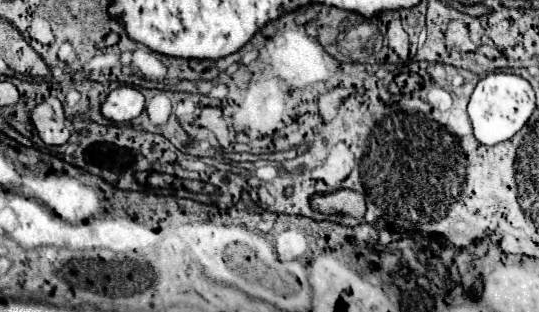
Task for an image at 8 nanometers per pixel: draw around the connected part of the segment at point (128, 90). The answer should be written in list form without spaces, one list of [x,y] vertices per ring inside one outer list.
[[[121,85],[115,91],[111,91],[101,107],[103,115],[115,123],[129,123],[131,119],[139,117],[145,109],[145,99],[139,89]]]

